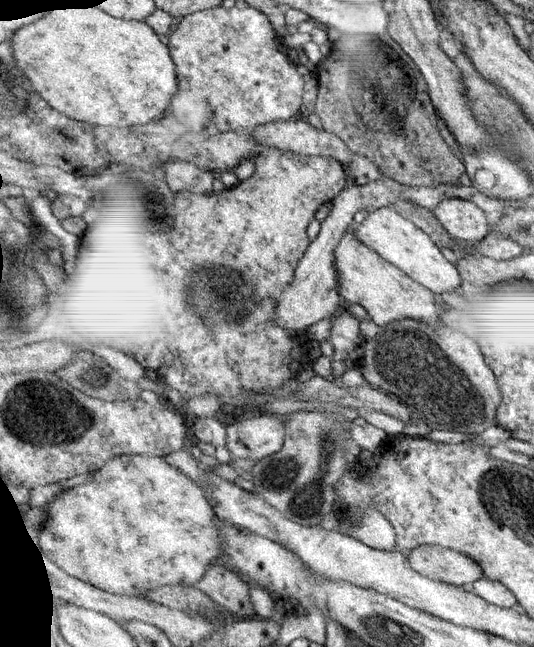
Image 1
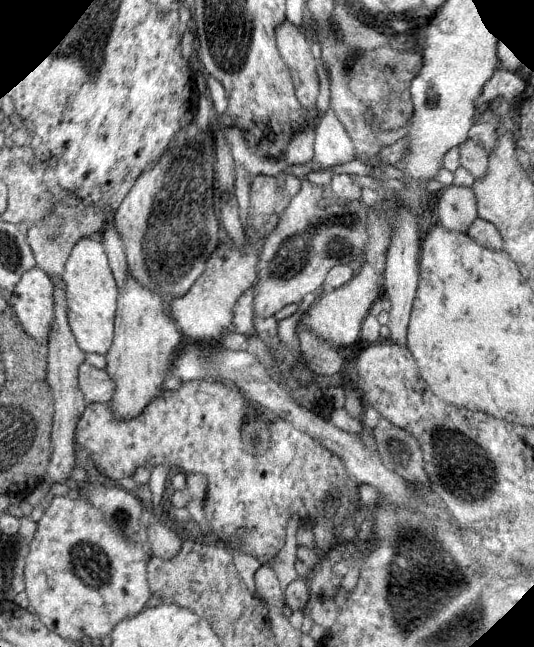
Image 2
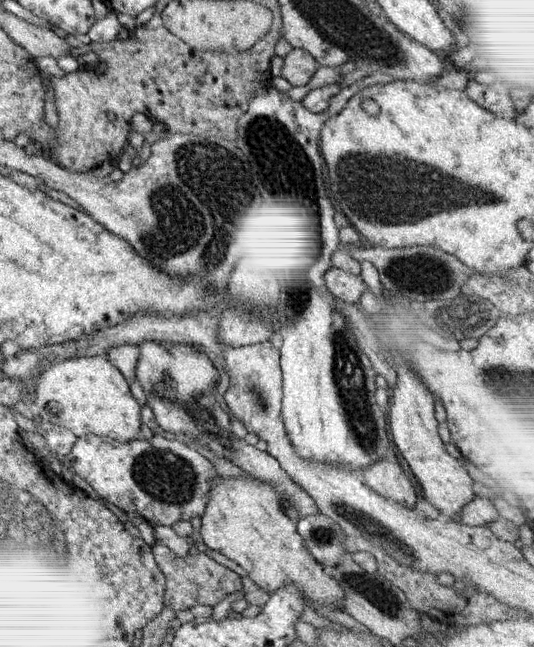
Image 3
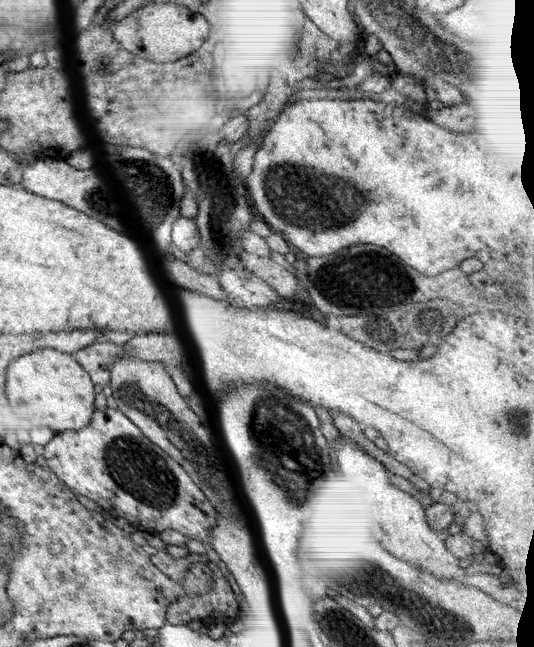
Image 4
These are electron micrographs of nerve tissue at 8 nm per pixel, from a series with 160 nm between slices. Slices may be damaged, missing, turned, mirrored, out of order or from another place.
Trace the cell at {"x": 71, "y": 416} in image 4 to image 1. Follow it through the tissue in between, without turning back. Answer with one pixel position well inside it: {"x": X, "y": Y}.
{"x": 386, "y": 232}

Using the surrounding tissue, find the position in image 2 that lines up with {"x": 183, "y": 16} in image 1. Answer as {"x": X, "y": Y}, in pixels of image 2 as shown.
{"x": 71, "y": 636}

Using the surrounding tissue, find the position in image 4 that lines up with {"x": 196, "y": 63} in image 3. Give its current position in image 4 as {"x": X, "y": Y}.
{"x": 132, "y": 70}

